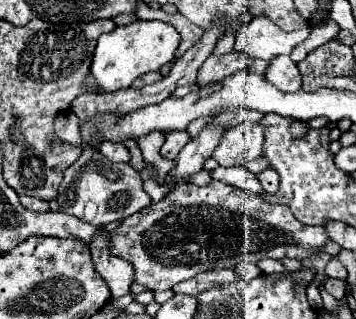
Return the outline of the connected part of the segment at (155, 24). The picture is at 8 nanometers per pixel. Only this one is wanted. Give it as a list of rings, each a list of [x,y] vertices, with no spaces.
[[[135,21],[125,27],[117,27],[111,33],[99,37],[95,57],[91,63],[91,73],[85,79],[91,87],[101,87],[103,91],[119,91],[131,87],[131,83],[149,73],[159,71],[161,65],[173,61],[173,53],[179,47],[181,37],[177,29],[163,21]]]

